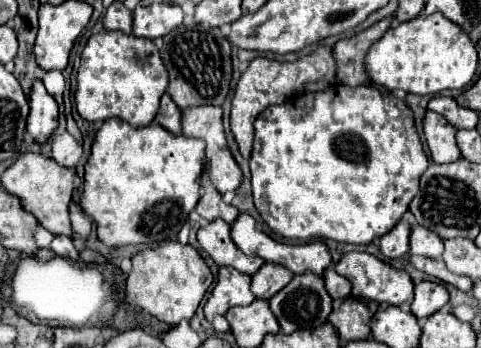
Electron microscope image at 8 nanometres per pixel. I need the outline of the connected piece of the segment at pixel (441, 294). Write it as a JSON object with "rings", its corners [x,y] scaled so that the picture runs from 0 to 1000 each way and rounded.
{"rings":[[[873,810],[865,816],[861,845],[865,851],[857,868],[857,902],[873,920],[898,908],[936,862],[931,833],[911,810]]]}

